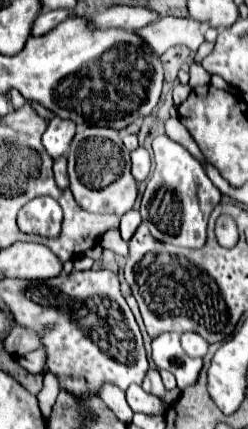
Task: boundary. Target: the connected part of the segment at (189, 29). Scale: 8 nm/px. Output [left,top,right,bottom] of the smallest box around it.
[136,17,204,55]

